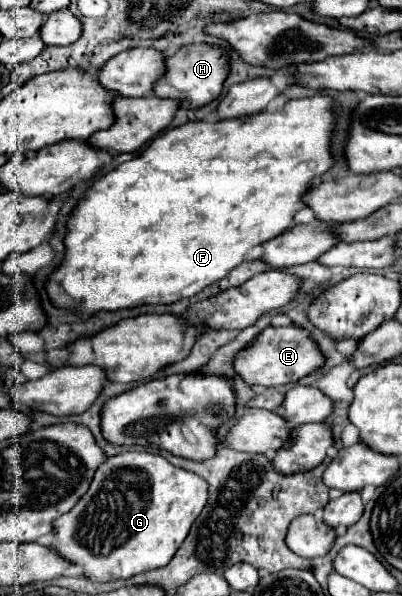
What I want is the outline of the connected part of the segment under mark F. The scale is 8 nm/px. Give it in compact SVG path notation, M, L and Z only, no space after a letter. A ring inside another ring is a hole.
M311 96L311 98L301 98L301 100L289 100L283 110L277 112L259 112L251 114L247 118L229 118L229 120L219 120L219 122L187 122L177 128L169 128L163 134L159 134L143 154L137 158L123 162L115 170L107 172L103 178L95 180L95 184L89 188L85 198L79 202L79 206L73 210L69 222L67 222L67 236L65 236L65 260L61 266L51 274L47 282L47 292L53 304L61 308L71 308L75 310L81 318L89 318L93 312L99 310L121 310L121 308L133 308L141 304L171 304L181 298L191 298L197 292L201 292L205 286L225 278L233 268L243 264L247 252L263 244L279 234L283 234L291 224L295 214L305 208L307 204L303 202L303 196L307 190L313 186L313 178L319 178L325 174L333 164L333 154L331 154L331 142L333 134L337 130L337 120L335 120L335 108L337 100L331 96Z

